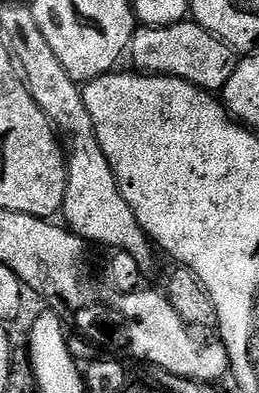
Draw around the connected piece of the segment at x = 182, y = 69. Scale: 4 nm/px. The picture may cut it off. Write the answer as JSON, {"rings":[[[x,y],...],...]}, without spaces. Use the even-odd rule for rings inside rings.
{"rings":[[[192,21],[166,27],[138,26],[133,32],[127,55],[128,58],[133,58],[132,66],[138,72],[146,75],[170,75],[210,93],[224,92],[227,81],[231,81],[231,73],[235,73],[239,62],[238,52]]]}

